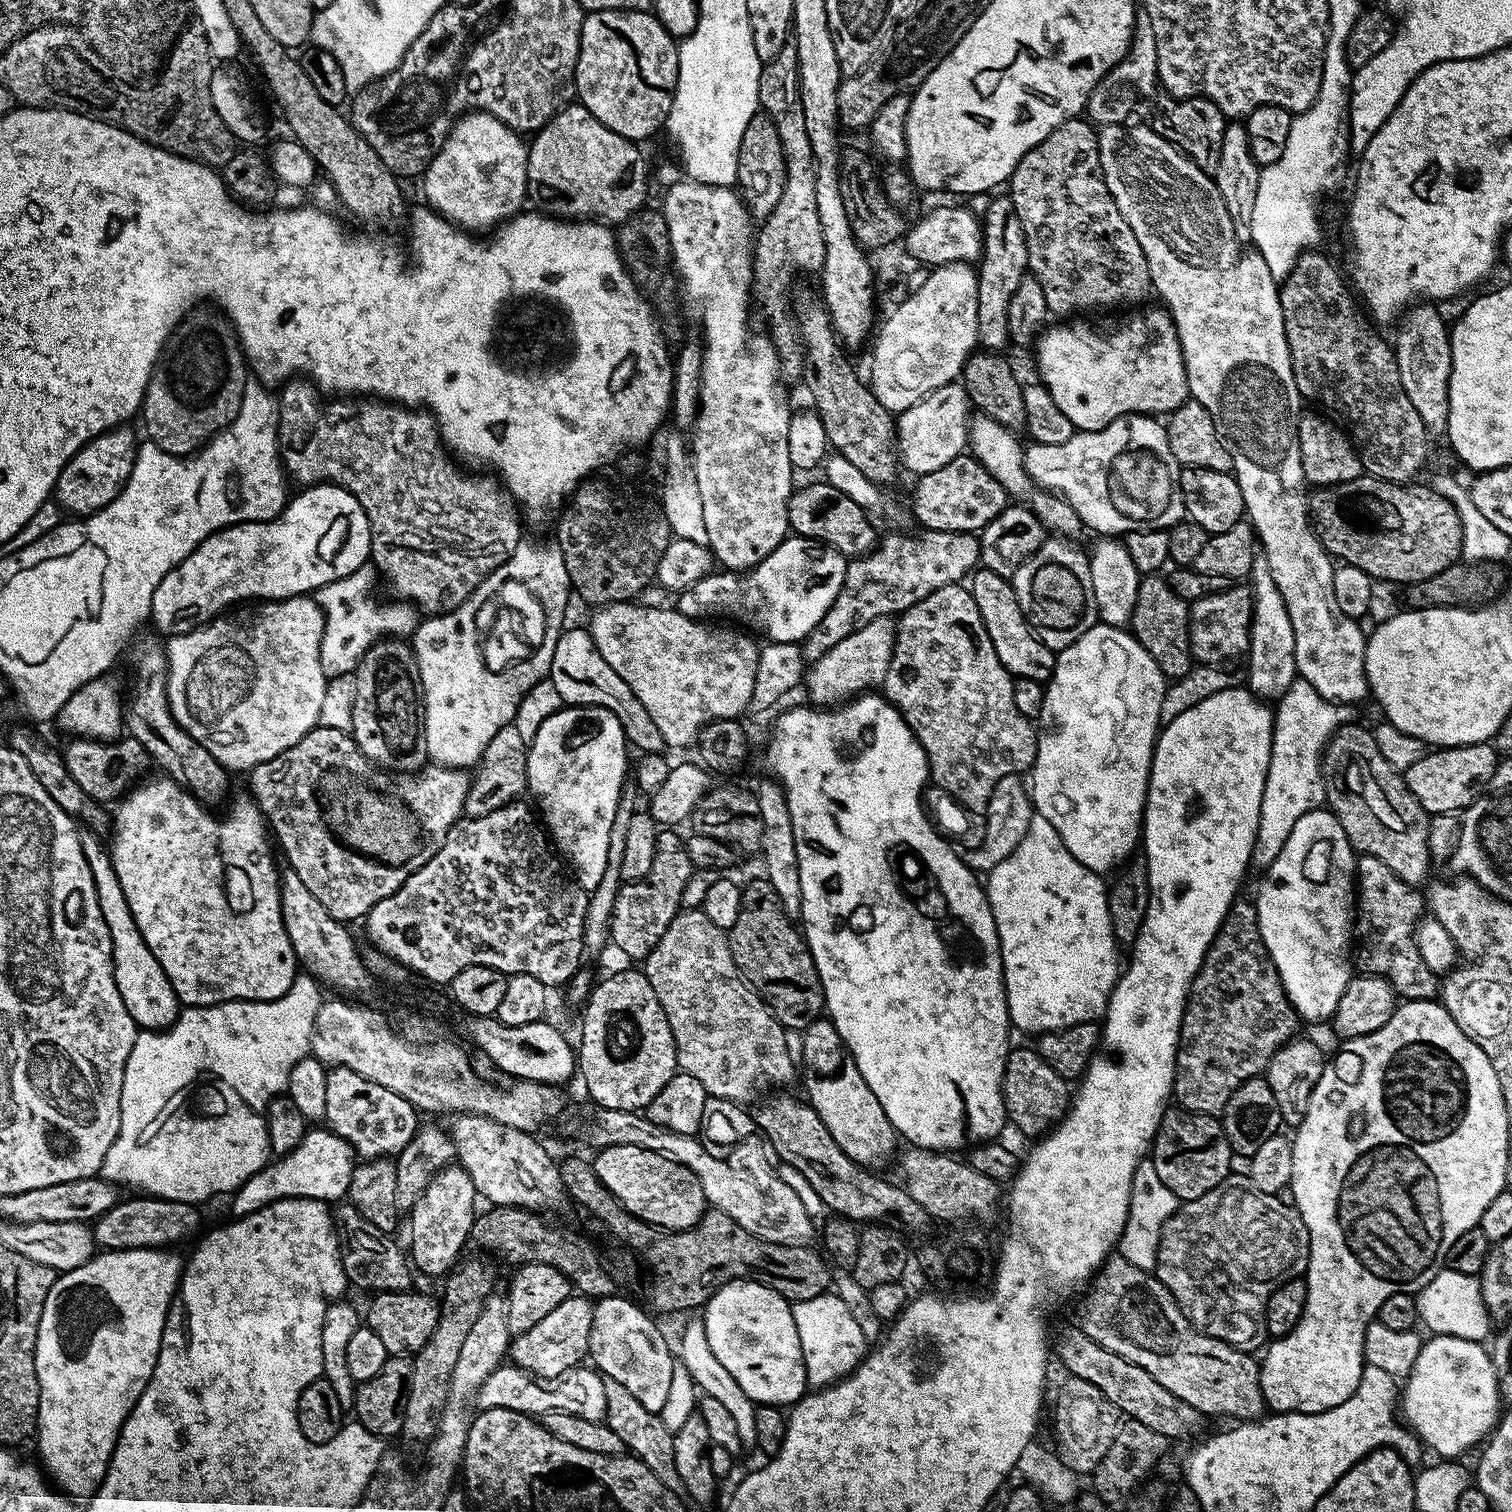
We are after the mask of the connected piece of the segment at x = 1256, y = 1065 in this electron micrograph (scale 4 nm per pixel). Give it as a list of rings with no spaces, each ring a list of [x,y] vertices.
[[[1243,898],[1237,899],[1233,903],[1232,909],[1226,914],[1218,934],[1212,939],[1212,945],[1208,948],[1208,953],[1204,955],[1200,973],[1193,978],[1192,988],[1188,992],[1188,1001],[1184,1007],[1184,1017],[1180,1023],[1180,1041],[1176,1047],[1176,1073],[1172,1079],[1172,1096],[1175,1103],[1179,1107],[1185,1108],[1187,1112],[1219,1117],[1230,1100],[1230,1096],[1242,1086],[1244,1080],[1254,1079],[1261,1074],[1267,1073],[1270,1058],[1274,1058],[1276,1051],[1297,1035],[1296,1024],[1298,1025],[1298,1017],[1293,1012],[1292,1005],[1288,1002],[1288,995],[1284,992],[1280,975],[1276,973],[1276,967],[1272,964],[1272,959],[1268,956],[1266,946],[1260,937],[1260,927],[1256,921],[1256,905],[1249,901],[1247,904]]]

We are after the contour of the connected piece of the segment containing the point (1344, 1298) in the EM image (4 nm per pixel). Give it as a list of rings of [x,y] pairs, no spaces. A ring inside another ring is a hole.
[[[1409,1000],[1401,1003],[1397,1007],[1395,1014],[1390,1018],[1390,1022],[1386,1022],[1386,1026],[1382,1026],[1378,1030],[1374,1030],[1365,1036],[1359,1036],[1353,1040],[1344,1040],[1342,1046],[1344,1049],[1337,1054],[1336,1057],[1329,1059],[1322,1070],[1322,1078],[1318,1078],[1318,1086],[1314,1086],[1314,1090],[1310,1094],[1310,1102],[1308,1103],[1308,1113],[1306,1118],[1300,1123],[1299,1128],[1295,1129],[1294,1139],[1292,1140],[1292,1153],[1294,1154],[1294,1170],[1292,1171],[1292,1182],[1290,1185],[1291,1203],[1300,1211],[1302,1222],[1308,1227],[1308,1263],[1306,1265],[1306,1283],[1308,1285],[1308,1293],[1306,1294],[1306,1302],[1304,1303],[1304,1313],[1302,1318],[1294,1326],[1294,1330],[1290,1330],[1286,1335],[1271,1341],[1272,1345],[1268,1348],[1264,1360],[1259,1361],[1260,1365],[1260,1385],[1264,1394],[1264,1401],[1267,1407],[1273,1413],[1282,1412],[1301,1412],[1302,1414],[1318,1414],[1330,1410],[1334,1406],[1338,1406],[1342,1402],[1346,1402],[1346,1398],[1350,1398],[1358,1390],[1358,1382],[1362,1378],[1366,1361],[1364,1359],[1364,1335],[1368,1329],[1368,1325],[1377,1319],[1382,1302],[1386,1302],[1386,1298],[1390,1298],[1390,1294],[1398,1294],[1399,1292],[1410,1292],[1418,1294],[1437,1276],[1445,1267],[1448,1251],[1450,1246],[1454,1246],[1454,1242],[1458,1242],[1458,1238],[1462,1238],[1462,1234],[1466,1234],[1466,1230],[1477,1227],[1485,1212],[1486,1206],[1490,1206],[1490,1202],[1494,1202],[1494,1198],[1498,1198],[1498,1194],[1505,1191],[1508,1180],[1508,1124],[1510,1117],[1506,1114],[1506,1106],[1502,1098],[1502,1090],[1498,1082],[1498,1074],[1494,1070],[1494,1066],[1490,1062],[1490,1058],[1486,1058],[1486,1054],[1478,1045],[1473,1042],[1463,1030],[1456,1025],[1454,1018],[1450,1018],[1450,1014],[1444,1008],[1444,1005],[1431,1000]]]

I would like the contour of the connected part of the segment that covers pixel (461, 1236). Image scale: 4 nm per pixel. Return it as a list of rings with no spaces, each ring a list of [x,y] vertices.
[[[459,1166],[443,1168],[432,1179],[430,1186],[426,1186],[422,1198],[418,1198],[418,1202],[412,1207],[410,1213],[410,1219],[412,1219],[412,1252],[410,1248],[410,1260],[417,1273],[425,1272],[428,1276],[441,1275],[440,1277],[443,1277],[452,1271],[457,1260],[461,1257],[462,1253],[460,1251],[463,1250],[464,1243],[466,1245],[469,1243],[474,1213],[477,1211],[476,1200],[478,1201],[478,1193],[474,1182],[470,1182],[470,1174],[466,1174],[466,1170]]]

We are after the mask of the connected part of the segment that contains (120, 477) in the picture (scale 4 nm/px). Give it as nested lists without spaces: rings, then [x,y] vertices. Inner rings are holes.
[[[128,426],[112,428],[109,432],[94,437],[90,442],[82,445],[66,462],[56,480],[54,499],[65,513],[76,518],[91,516],[93,512],[102,510],[126,486],[130,474],[134,470],[138,439]]]

